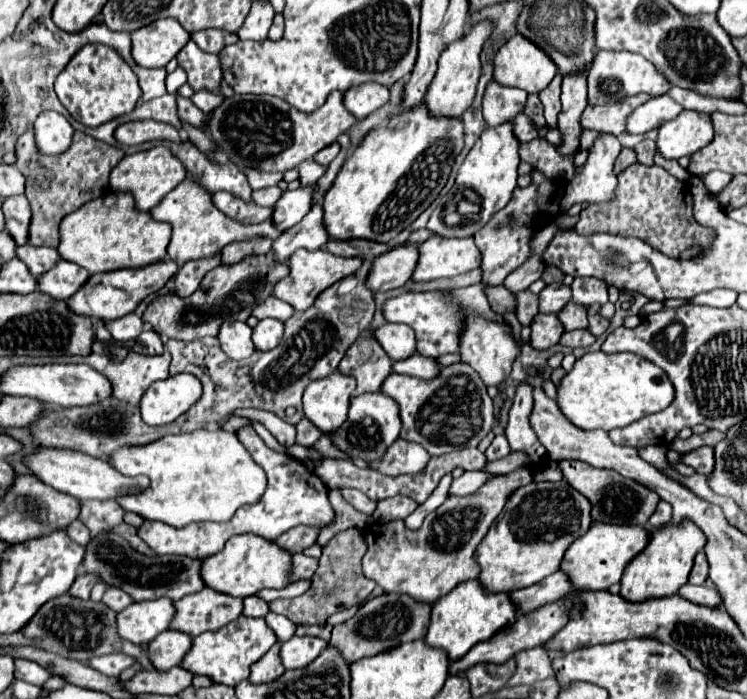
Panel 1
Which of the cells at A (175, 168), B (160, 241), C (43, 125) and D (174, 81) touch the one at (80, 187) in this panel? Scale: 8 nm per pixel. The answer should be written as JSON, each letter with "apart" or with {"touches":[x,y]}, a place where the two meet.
{"A":{"touches":[110,172]},"B":{"touches":[71,213]},"C":{"touches":[50,155]},"D":"apart"}

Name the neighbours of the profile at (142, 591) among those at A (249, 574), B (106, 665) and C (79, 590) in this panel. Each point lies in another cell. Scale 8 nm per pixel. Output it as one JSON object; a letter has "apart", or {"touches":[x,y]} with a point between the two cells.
{"A":{"touches":[200,574]},"B":"apart","C":{"touches":[93,572]}}

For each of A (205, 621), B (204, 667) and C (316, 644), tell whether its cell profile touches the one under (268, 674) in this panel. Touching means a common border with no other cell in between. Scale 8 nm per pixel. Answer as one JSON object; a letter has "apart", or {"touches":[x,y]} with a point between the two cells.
{"A":"apart","B":{"touches":[259,659]},"C":{"touches":[280,658]}}

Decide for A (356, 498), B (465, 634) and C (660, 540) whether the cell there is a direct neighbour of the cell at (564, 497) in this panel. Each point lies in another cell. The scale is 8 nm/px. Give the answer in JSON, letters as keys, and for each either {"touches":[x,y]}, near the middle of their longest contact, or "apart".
{"A":"apart","B":{"touches":[491,593]},"C":"apart"}

